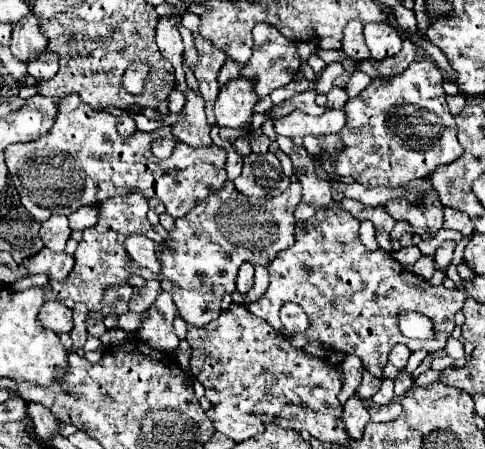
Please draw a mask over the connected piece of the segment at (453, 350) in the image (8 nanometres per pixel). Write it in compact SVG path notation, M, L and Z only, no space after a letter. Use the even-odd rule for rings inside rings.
M448 337L446 347L444 347L444 353L446 353L448 357L452 357L452 359L460 359L460 357L464 357L462 343L460 343L458 339L454 339L454 337Z

